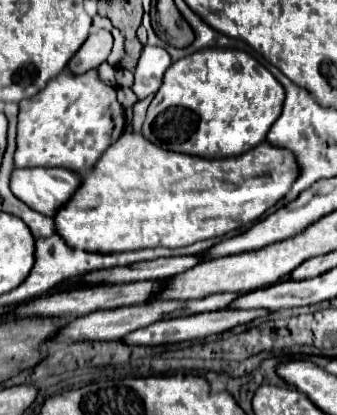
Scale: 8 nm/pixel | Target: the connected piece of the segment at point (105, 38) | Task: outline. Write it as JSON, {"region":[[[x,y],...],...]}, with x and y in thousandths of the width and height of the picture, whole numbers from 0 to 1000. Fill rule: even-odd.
{"region":[[[320,75],[273,80],[237,123],[202,152],[208,176],[261,176],[261,166],[291,166],[332,118],[332,84]]]}

